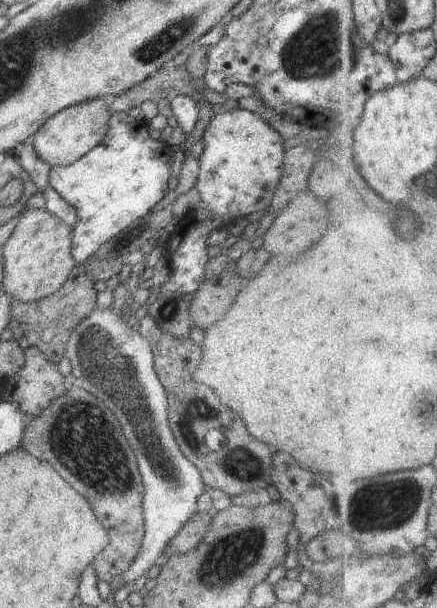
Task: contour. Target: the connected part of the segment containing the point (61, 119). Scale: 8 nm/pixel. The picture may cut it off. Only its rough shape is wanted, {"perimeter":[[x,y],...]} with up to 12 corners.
{"perimeter":[[104,99],[70,106],[33,135],[50,168],[70,166],[102,143]]}

